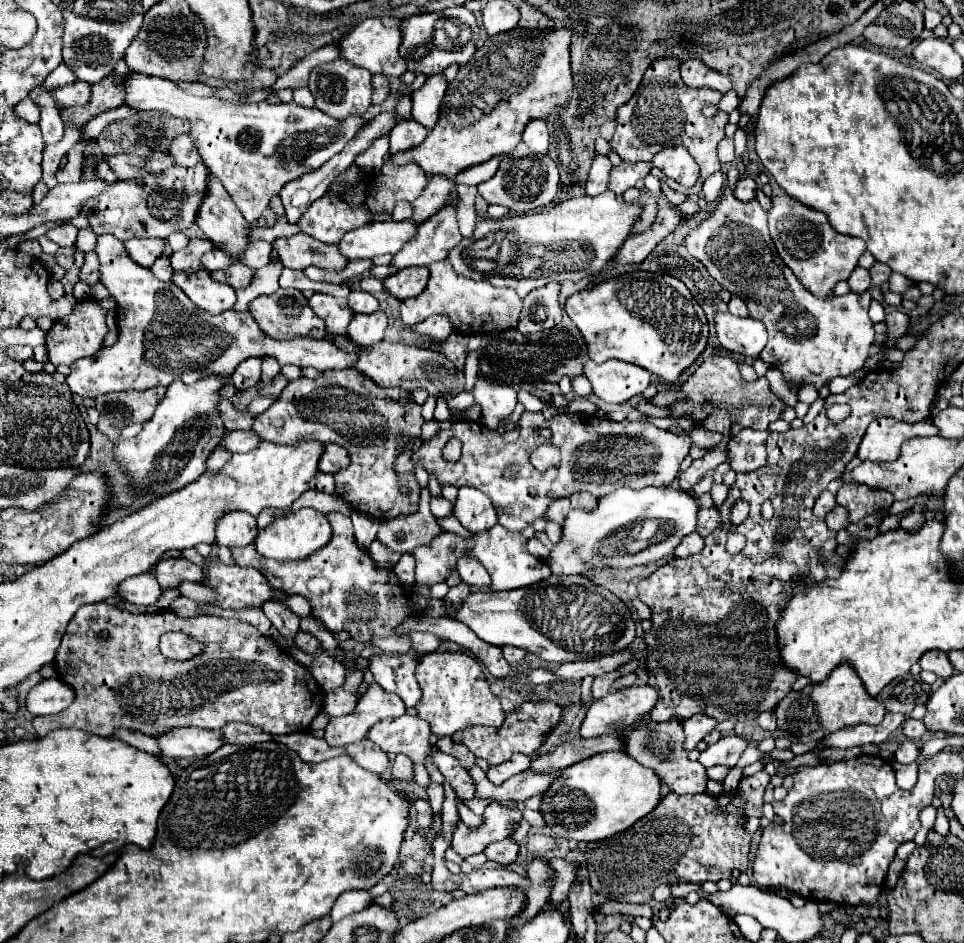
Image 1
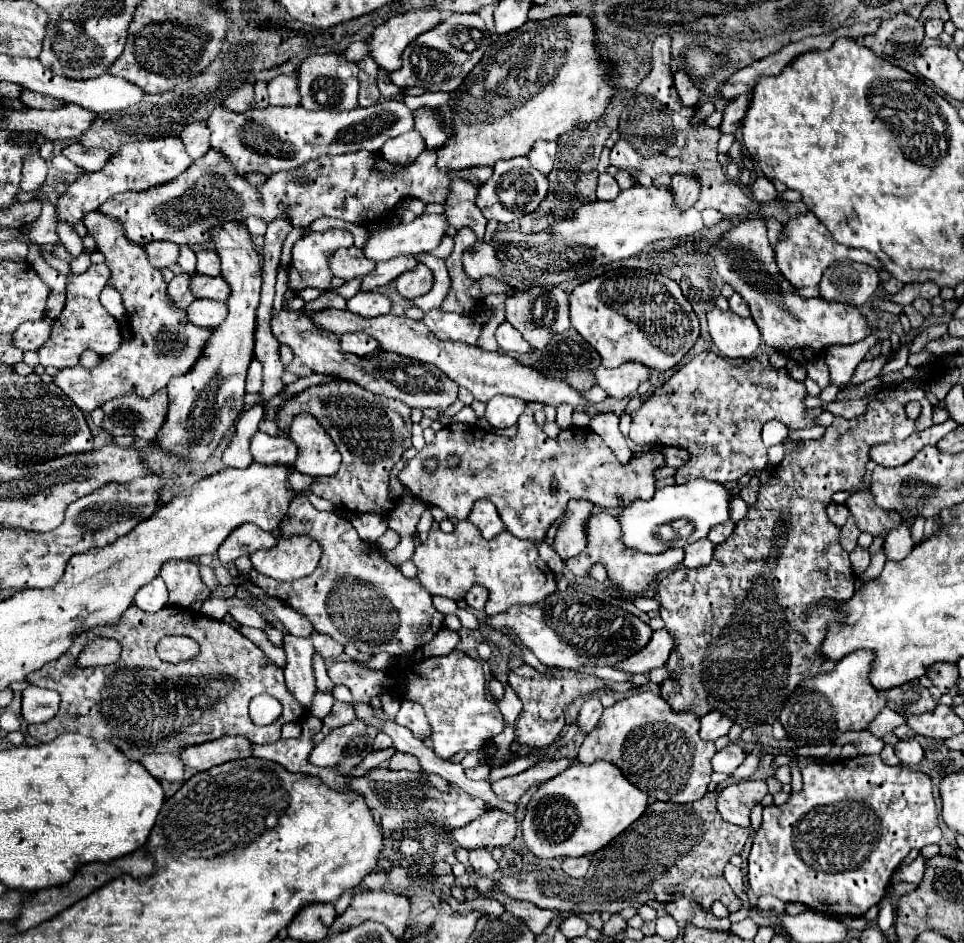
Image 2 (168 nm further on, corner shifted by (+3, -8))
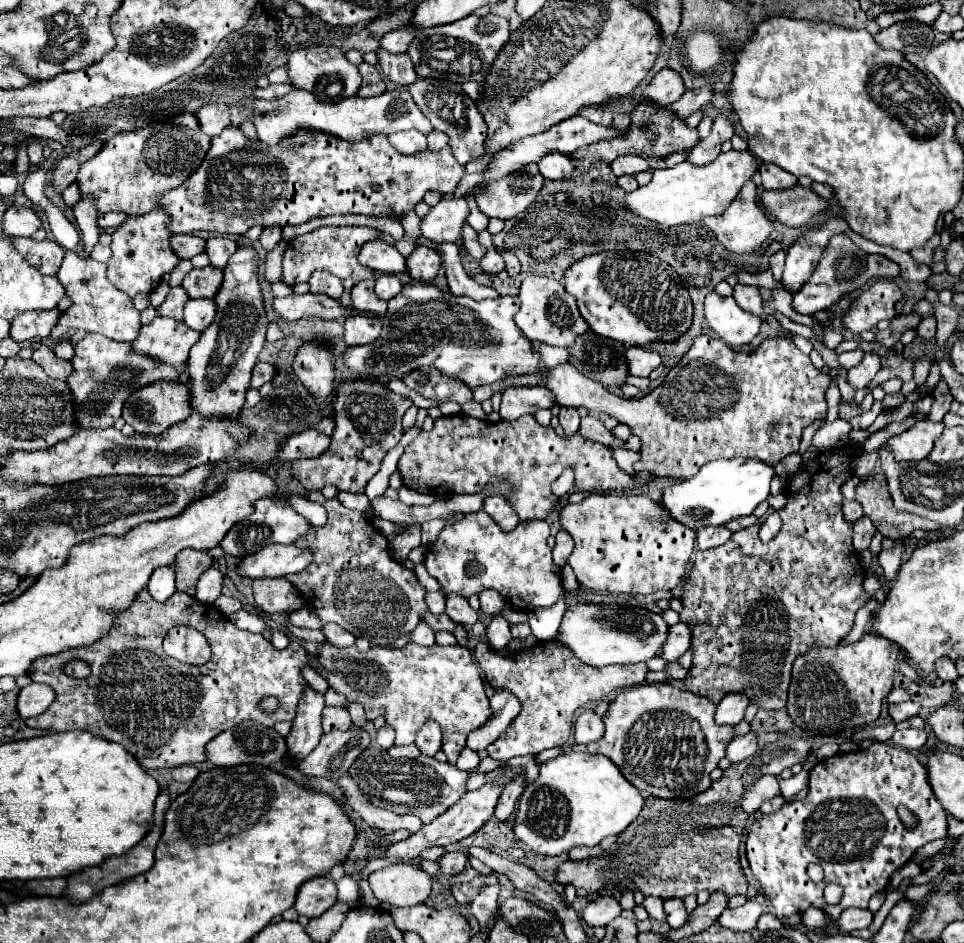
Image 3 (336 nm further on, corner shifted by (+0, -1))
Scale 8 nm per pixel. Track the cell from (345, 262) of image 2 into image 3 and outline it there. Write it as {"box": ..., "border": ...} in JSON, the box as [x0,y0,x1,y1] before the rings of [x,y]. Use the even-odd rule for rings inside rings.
{"box":[360,240,406,272],"border":[[[372,240],[362,246],[360,264],[376,270],[376,272],[404,272],[406,270],[406,258],[388,242],[382,240]]]}

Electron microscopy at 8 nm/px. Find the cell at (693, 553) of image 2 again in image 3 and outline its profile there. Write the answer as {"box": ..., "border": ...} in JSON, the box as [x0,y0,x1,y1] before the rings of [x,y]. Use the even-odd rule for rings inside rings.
{"box":[696,526,732,550],"border":[[[716,526],[716,528],[700,528],[698,532],[698,538],[696,538],[696,544],[700,550],[710,550],[710,548],[716,548],[724,542],[730,540],[732,532],[726,528],[726,526]]]}

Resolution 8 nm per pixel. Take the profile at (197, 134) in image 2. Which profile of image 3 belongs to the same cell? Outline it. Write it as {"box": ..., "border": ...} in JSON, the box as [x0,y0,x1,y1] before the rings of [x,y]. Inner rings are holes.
{"box":[196,104,228,136],"border":[[[208,104],[196,112],[200,128],[208,136],[218,136],[228,126],[228,104]]]}

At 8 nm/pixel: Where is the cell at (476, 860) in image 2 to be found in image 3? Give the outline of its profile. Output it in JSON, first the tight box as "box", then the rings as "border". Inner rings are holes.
{"box":[438,850,468,874],"border":[[[454,850],[454,852],[446,852],[442,858],[438,858],[438,866],[442,874],[458,874],[460,870],[464,870],[468,866],[468,854]]]}

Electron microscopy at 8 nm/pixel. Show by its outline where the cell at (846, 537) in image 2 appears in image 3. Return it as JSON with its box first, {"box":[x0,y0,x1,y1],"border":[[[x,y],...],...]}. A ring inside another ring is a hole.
{"box":[854,516,876,552],"border":[[[868,516],[860,518],[856,524],[854,524],[854,548],[858,552],[866,550],[872,542],[872,536],[876,534],[876,526],[872,524],[872,520],[868,520]]]}

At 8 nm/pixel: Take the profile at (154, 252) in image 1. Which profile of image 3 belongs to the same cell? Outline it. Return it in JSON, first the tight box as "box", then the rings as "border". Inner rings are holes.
{"box":[172,234,206,260],"border":[[[176,234],[176,236],[172,236],[172,248],[184,260],[204,252],[204,244],[206,244],[206,240],[200,238],[200,236],[194,236],[194,234]]]}

